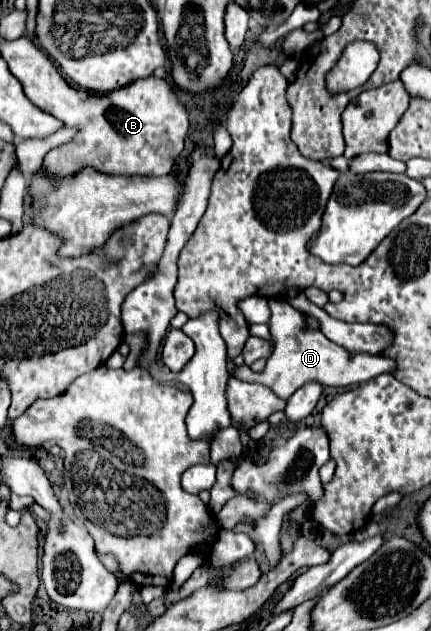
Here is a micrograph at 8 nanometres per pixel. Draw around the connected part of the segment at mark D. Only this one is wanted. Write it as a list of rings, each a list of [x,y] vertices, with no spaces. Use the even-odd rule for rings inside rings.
[[[286,300],[284,302],[270,302],[270,332],[274,338],[274,350],[266,362],[266,368],[256,374],[248,366],[236,368],[234,378],[238,376],[240,380],[246,382],[258,382],[268,386],[278,398],[286,400],[290,394],[294,394],[298,388],[302,388],[306,382],[320,382],[322,386],[356,386],[362,382],[372,380],[378,374],[384,372],[394,372],[396,370],[396,360],[386,358],[386,356],[372,356],[366,352],[348,352],[342,346],[332,344],[320,330],[304,330],[304,318],[302,314],[290,306]]]

